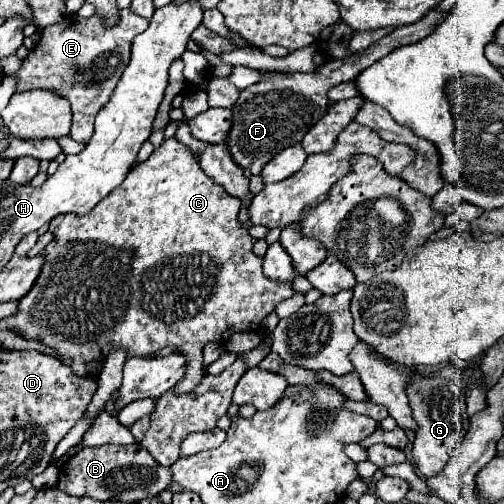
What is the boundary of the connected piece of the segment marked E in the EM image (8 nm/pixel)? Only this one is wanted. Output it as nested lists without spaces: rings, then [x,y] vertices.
[[[127,8],[121,10],[121,24],[117,24],[117,28],[105,28],[97,14],[91,18],[81,18],[77,14],[65,16],[59,24],[41,32],[41,40],[21,62],[21,68],[15,74],[17,92],[41,88],[67,98],[73,110],[73,140],[89,142],[95,114],[109,102],[119,76],[129,64],[131,40],[147,26],[147,18],[137,16]]]

